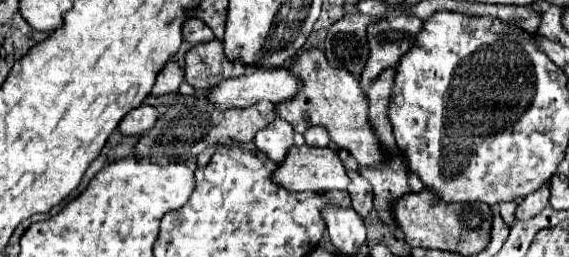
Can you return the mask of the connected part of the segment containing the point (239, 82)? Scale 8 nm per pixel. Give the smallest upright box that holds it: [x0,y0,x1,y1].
[207,68,301,110]

